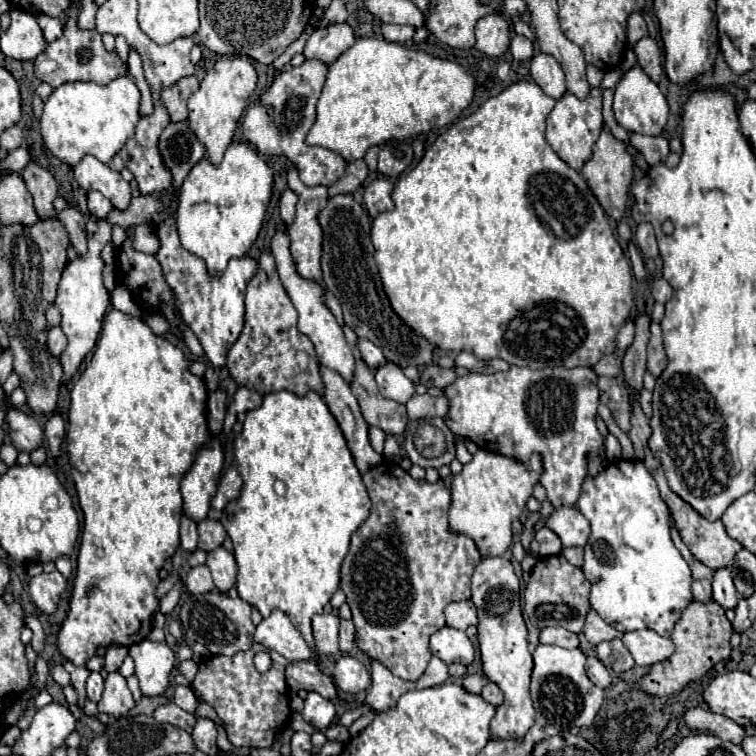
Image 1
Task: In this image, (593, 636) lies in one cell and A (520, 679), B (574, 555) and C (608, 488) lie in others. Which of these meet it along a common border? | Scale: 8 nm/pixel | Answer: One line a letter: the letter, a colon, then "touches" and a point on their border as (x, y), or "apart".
A: apart
B: apart
C: touches (607, 622)

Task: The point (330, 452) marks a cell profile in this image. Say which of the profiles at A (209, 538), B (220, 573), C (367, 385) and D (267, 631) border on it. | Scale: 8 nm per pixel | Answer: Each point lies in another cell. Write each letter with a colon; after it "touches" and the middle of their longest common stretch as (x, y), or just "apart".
A: touches (224, 527)
B: touches (237, 568)
C: apart
D: touches (293, 625)

